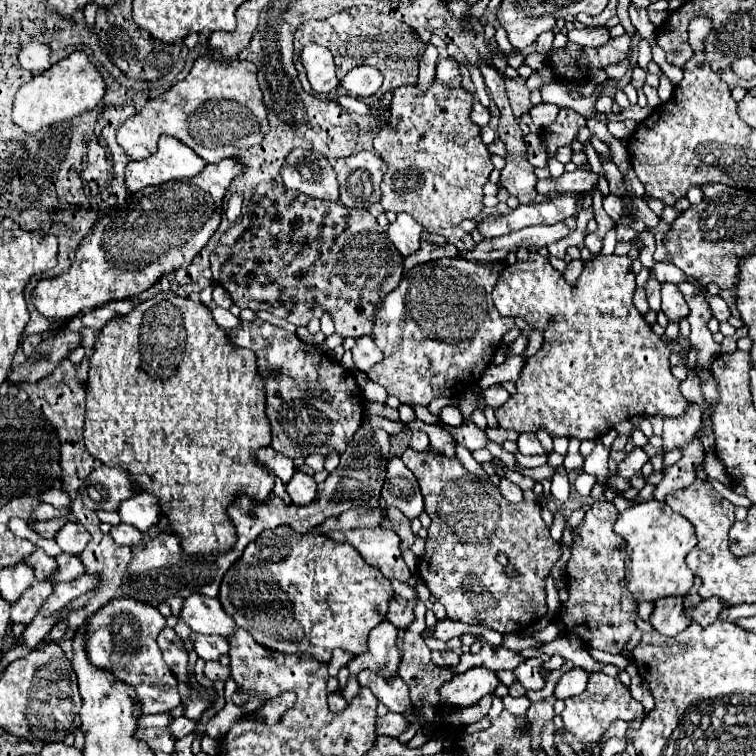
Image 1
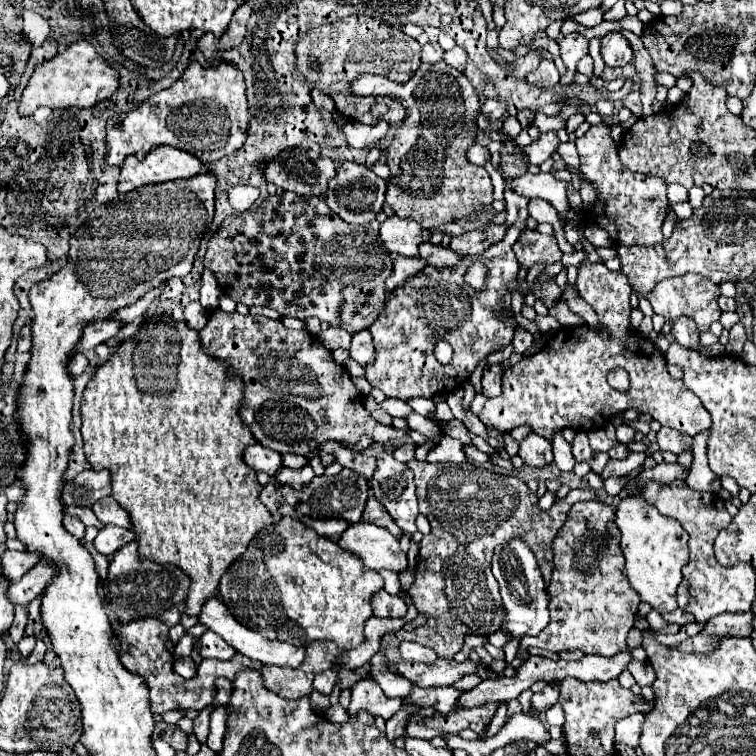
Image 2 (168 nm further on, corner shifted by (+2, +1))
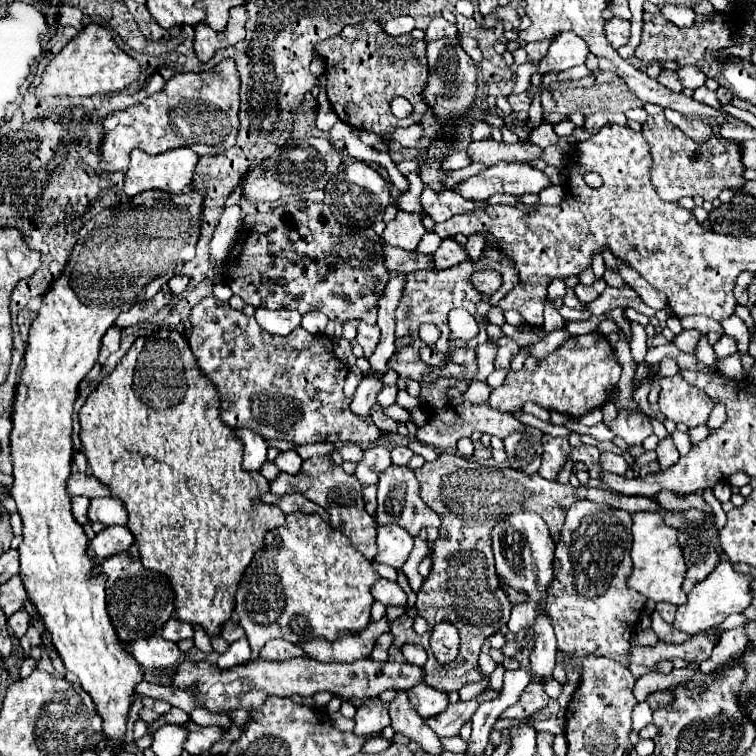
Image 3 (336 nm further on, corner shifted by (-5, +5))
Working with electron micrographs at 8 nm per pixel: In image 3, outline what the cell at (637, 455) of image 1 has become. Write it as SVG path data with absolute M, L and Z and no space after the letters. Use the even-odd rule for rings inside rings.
M601 452L601 468L613 474L625 474L629 470L629 464L623 456L617 456L613 452Z

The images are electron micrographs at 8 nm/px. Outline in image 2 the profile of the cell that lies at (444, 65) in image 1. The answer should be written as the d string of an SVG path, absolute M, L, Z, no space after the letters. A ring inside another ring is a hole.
M454 46L450 52L444 52L444 62L456 68L458 72L464 72L466 66L466 50L460 46Z

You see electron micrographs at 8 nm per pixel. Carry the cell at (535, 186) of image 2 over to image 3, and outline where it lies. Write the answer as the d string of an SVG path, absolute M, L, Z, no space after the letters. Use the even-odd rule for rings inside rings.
M497 162L487 166L477 176L471 176L459 182L453 192L461 194L467 200L487 200L493 194L511 194L521 196L525 192L541 192L551 182L541 172L531 168L529 164L515 164L515 162Z

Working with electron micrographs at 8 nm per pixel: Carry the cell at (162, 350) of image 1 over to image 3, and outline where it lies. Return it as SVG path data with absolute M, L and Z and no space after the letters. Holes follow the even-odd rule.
M161 330L153 336L147 336L145 340L135 340L133 346L129 348L129 352L117 364L117 368L101 380L101 384L97 386L97 390L93 394L89 394L87 402L83 404L83 408L79 412L81 414L81 448L87 456L87 462L91 466L93 476L109 486L113 498L119 498L125 504L127 526L133 532L143 566L149 570L165 574L169 578L169 582L173 584L175 618L179 618L181 622L189 622L193 626L195 624L201 626L209 638L221 636L223 624L231 618L237 582L241 582L241 576L243 576L245 568L249 566L251 558L255 556L255 552L259 548L263 548L265 534L273 528L279 528L285 522L285 514L277 506L263 504L257 500L261 494L269 492L269 482L261 472L243 472L241 470L241 456L243 456L241 448L243 446L237 440L237 436L233 434L233 430L221 422L219 412L221 412L221 404L217 398L217 390L213 388L211 380L199 370L197 358L193 356L193 352L189 348L187 338L181 336L177 330Z

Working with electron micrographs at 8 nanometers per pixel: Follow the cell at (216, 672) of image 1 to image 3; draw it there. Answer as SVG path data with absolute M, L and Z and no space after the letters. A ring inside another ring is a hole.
M149 638L131 642L125 646L127 652L143 666L143 668L167 668L179 664L179 660L185 656L177 644L165 640L165 638Z

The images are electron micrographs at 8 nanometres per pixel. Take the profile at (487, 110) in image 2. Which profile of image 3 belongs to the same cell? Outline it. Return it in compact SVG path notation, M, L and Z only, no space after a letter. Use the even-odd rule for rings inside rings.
M527 92L517 94L517 96L511 94L511 96L509 96L509 104L511 104L511 108L513 108L515 112L521 112L521 110L529 112L529 108L531 108L531 98L529 98Z

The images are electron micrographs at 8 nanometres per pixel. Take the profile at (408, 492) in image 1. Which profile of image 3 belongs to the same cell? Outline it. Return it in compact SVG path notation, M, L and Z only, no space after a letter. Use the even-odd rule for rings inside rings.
M389 466L385 472L381 472L377 482L377 512L375 522L379 524L397 524L403 530L407 530L411 536L417 536L421 528L439 528L439 516L425 508L425 504L419 498L419 482L415 474L405 466Z

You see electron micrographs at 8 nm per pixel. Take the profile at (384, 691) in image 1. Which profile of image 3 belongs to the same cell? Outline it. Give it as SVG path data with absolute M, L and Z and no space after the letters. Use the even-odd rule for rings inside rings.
M379 698L365 700L365 706L357 710L355 714L355 736L369 738L369 736L379 736L383 728L391 724L389 720L389 704L381 702Z

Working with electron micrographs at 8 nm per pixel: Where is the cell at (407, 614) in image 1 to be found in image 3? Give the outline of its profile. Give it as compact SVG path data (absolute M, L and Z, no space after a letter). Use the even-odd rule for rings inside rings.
M379 578L379 580L373 584L371 594L373 594L375 600L383 602L385 606L391 606L391 604L403 606L405 600L407 600L407 594L403 592L403 588L401 588L397 582L389 582L389 580L383 580L383 578Z

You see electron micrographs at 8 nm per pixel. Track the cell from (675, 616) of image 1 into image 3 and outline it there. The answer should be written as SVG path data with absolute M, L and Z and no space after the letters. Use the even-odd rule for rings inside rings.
M653 612L651 616L651 630L659 636L661 642L673 642L673 644L681 644L685 640L689 640L689 634L677 630L673 624L667 624L657 612Z

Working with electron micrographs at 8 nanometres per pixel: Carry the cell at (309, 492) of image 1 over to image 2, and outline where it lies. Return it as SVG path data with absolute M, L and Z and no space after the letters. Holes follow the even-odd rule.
M302 466L300 470L290 470L290 468L282 468L278 474L276 474L276 482L278 484L286 484L294 490L298 488L304 488L306 484L310 484L310 480L314 478L314 470L310 466Z

